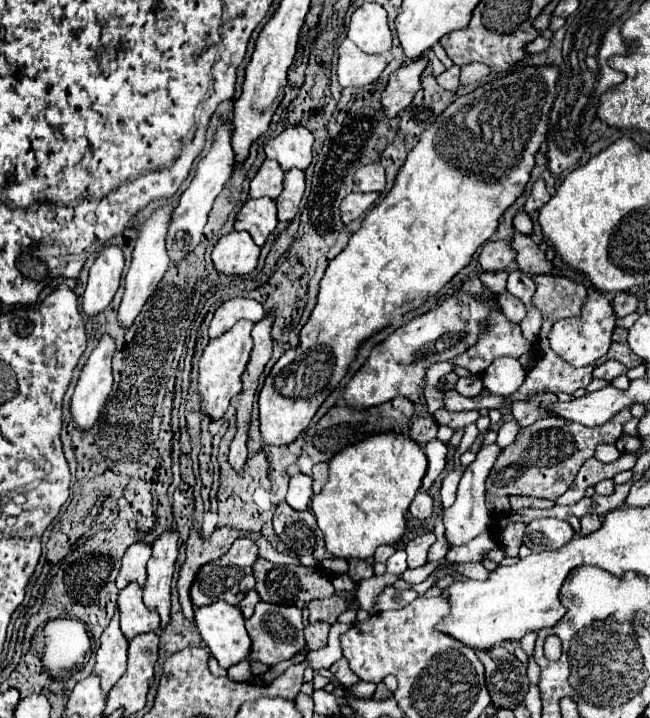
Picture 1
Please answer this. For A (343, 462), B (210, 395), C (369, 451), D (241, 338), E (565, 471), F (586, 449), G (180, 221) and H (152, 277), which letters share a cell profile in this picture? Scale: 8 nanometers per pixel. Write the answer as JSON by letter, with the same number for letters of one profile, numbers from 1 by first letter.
{"A":1,"B":2,"C":1,"D":2,"E":3,"F":3,"G":4,"H":5}

